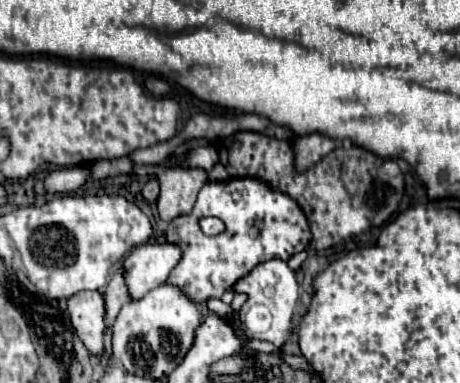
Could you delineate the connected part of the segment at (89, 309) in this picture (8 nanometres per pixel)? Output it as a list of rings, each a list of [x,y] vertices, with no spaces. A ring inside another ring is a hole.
[[[79,291],[67,301],[71,325],[93,357],[107,357],[105,349],[105,299],[99,291]]]

